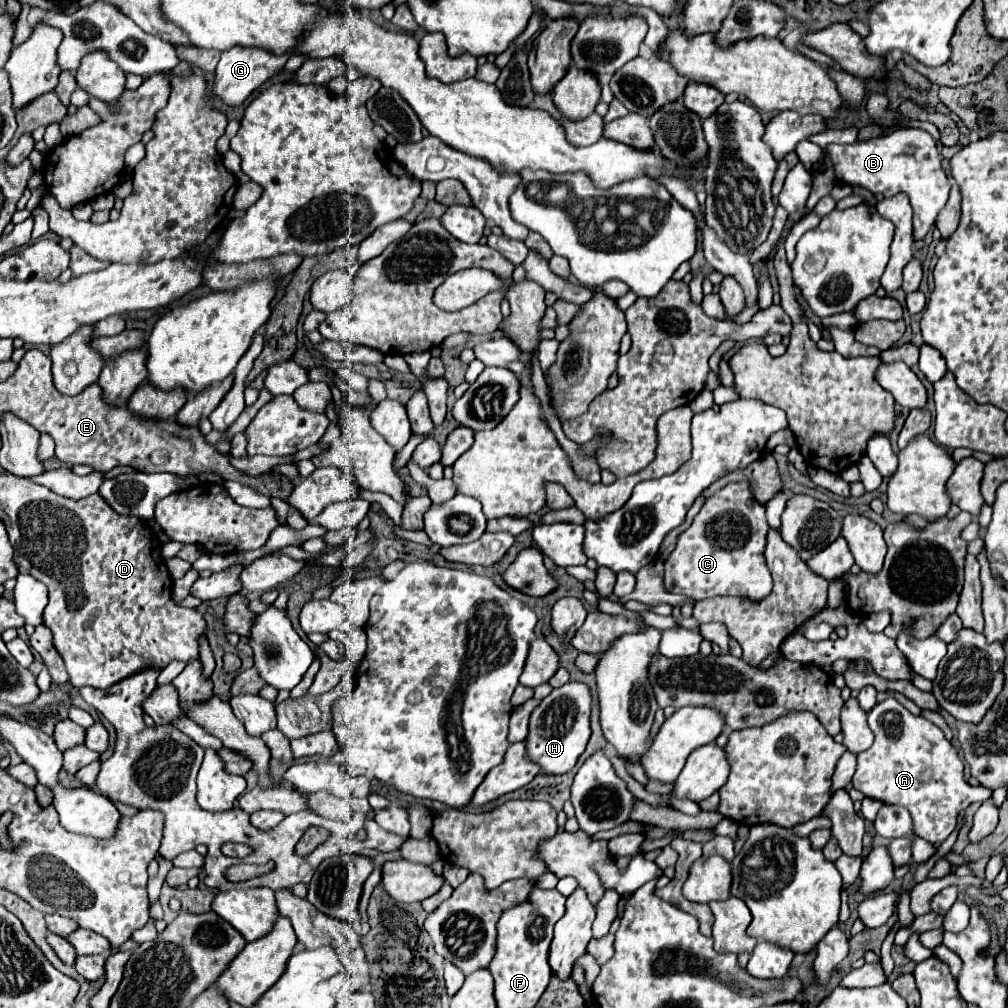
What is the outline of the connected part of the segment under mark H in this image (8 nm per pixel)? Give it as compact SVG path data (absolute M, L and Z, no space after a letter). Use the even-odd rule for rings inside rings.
M567 682L561 688L555 688L541 704L533 710L529 720L527 736L527 756L541 766L545 774L563 774L569 772L579 756L583 754L587 740L591 736L591 688L583 682Z

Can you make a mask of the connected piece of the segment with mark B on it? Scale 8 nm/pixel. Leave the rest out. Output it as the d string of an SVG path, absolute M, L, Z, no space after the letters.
M901 126L867 142L853 142L847 146L831 144L827 148L827 154L833 160L835 176L839 182L863 186L873 194L883 194L885 198L891 198L899 192L907 194L915 216L913 218L915 240L923 240L927 232L935 226L935 218L949 198L951 184L941 168L939 150L931 134L919 128Z

